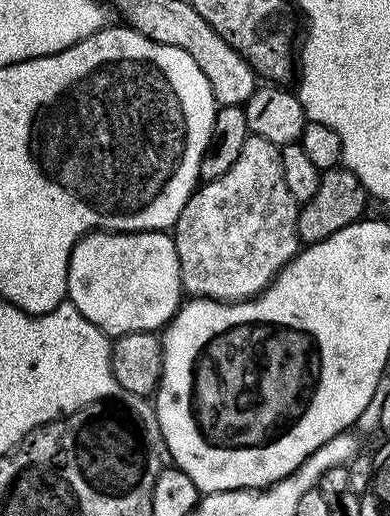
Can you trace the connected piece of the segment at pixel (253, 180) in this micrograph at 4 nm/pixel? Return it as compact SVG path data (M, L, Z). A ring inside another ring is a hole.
M248 135L245 139L245 147L241 147L241 155L237 155L233 167L229 167L229 171L225 171L225 175L204 180L196 188L194 195L189 199L189 203L185 203L181 215L173 226L173 236L177 247L177 259L181 267L184 294L195 299L209 301L248 301L250 297L258 297L299 252L301 248L299 239L299 210L301 205L300 202L293 199L293 194L289 192L289 186L285 184L285 171L281 171L281 155L279 151L280 146L269 143L269 139Z

